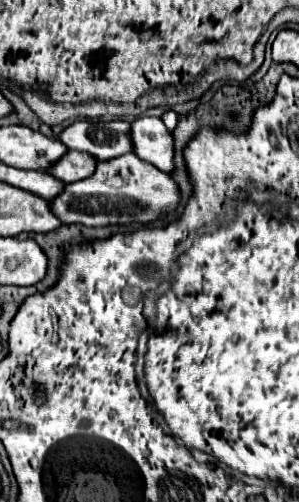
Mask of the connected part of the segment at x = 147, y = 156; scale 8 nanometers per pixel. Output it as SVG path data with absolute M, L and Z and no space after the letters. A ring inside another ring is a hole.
M138 117L132 121L130 139L134 141L134 155L156 165L164 173L174 169L172 135L158 117Z

